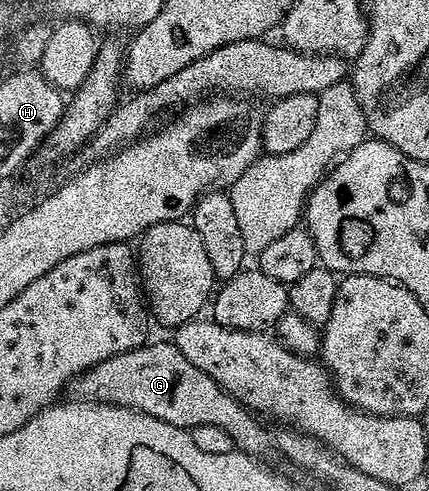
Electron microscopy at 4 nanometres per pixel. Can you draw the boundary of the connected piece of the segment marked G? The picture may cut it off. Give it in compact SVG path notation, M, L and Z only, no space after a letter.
M161 342L158 346L146 344L140 346L138 350L127 352L123 356L115 356L95 368L91 368L86 374L76 379L76 397L87 402L103 402L110 406L122 406L125 410L140 410L142 414L151 416L155 420L163 420L163 424L171 424L180 430L192 431L195 428L203 428L203 424L212 424L214 428L223 428L235 440L237 450L240 453L251 456L252 458L268 459L269 449L272 451L275 446L275 438L264 426L262 419L254 411L244 407L240 402L236 402L228 392L207 372L195 368L183 352L179 352L176 344L169 346Z

